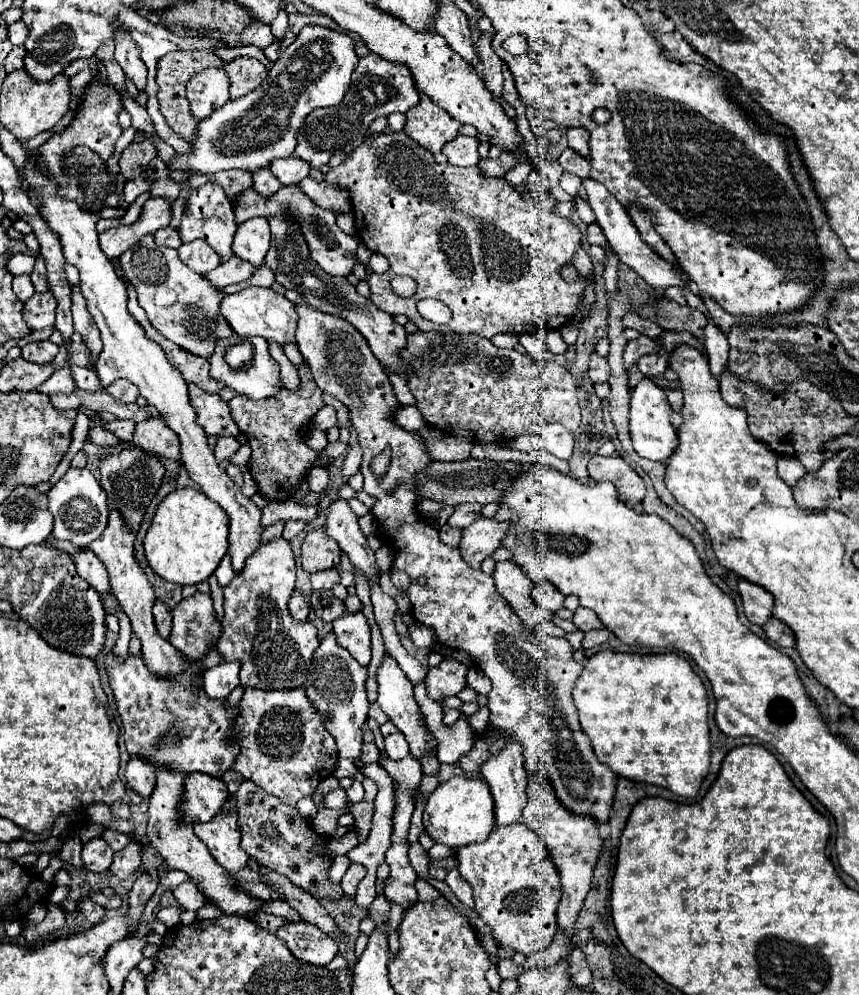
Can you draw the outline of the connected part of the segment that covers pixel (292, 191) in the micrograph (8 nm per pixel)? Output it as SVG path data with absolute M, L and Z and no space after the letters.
M283 187L279 189L277 197L261 197L259 193L253 193L253 189L243 191L237 197L237 203L233 207L235 211L235 221L241 223L249 217L271 217L277 213L289 213L295 221L299 221L301 231L305 233L307 245L311 249L311 257L319 263L319 267L335 277L347 277L353 273L355 267L355 251L359 247L359 239L353 235L345 235L341 229L337 229L335 225L335 215L329 213L327 209L321 209L319 205L315 205L311 199L305 197L305 193L299 191L299 187Z

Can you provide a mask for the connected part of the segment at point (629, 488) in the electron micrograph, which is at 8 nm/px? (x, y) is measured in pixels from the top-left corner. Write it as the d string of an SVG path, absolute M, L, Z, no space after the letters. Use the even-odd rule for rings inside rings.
M595 455L595 457L591 457L589 477L595 481L611 481L613 485L617 485L621 499L629 507L635 507L645 497L643 479L619 455L613 455L613 457Z

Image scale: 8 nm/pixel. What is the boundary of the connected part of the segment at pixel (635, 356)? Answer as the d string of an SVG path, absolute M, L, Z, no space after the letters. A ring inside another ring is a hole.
M641 335L639 339L629 341L629 343L627 343L627 347L625 347L625 353L623 353L625 367L635 365L635 363L639 361L639 357L641 357L641 355L645 355L645 353L653 353L653 351L659 351L659 349L661 349L661 347L659 347L653 339L649 339L647 335Z

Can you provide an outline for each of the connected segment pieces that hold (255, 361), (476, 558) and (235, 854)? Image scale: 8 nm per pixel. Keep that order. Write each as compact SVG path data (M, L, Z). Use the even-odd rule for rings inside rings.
M231 335L227 339L219 339L215 341L215 351L213 355L207 359L209 361L209 373L213 379L221 379L227 383L227 387L235 389L239 395L247 395L247 397L253 397L253 399L265 399L265 397L271 397L273 393L277 393L279 389L279 365L271 359L269 355L269 349L267 349L267 341L261 339L261 337L237 337L237 335ZM241 343L247 343L251 347L251 357L245 359L241 365L237 367L229 367L225 363L225 353L231 345L241 345Z
M479 517L469 527L463 529L459 541L459 553L471 567L481 567L483 559L489 557L501 545L501 537L505 537L505 529L509 529L509 521L497 523L493 519Z
M237 813L217 815L217 821L193 827L195 835L207 845L215 861L229 873L237 873L247 867L249 855L241 851L241 833L237 829Z

